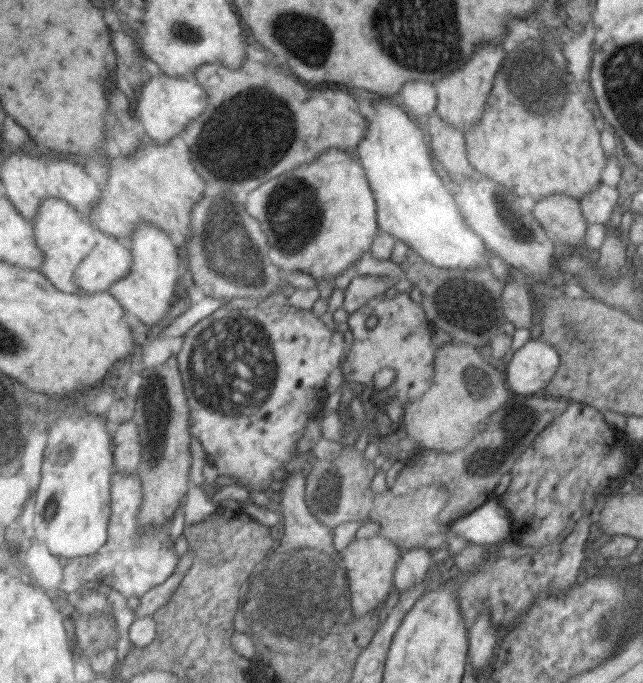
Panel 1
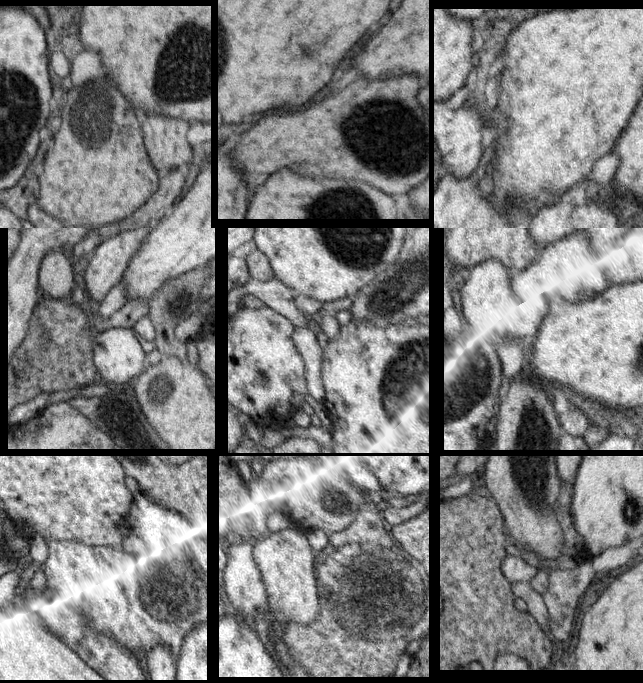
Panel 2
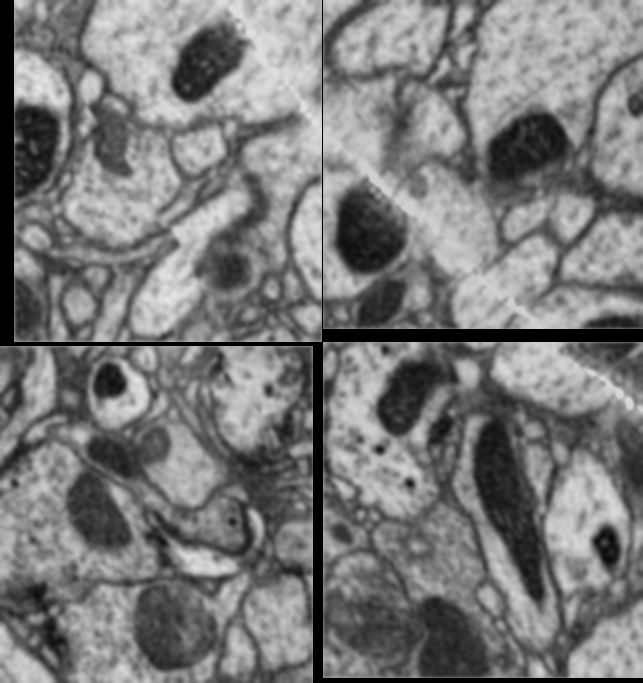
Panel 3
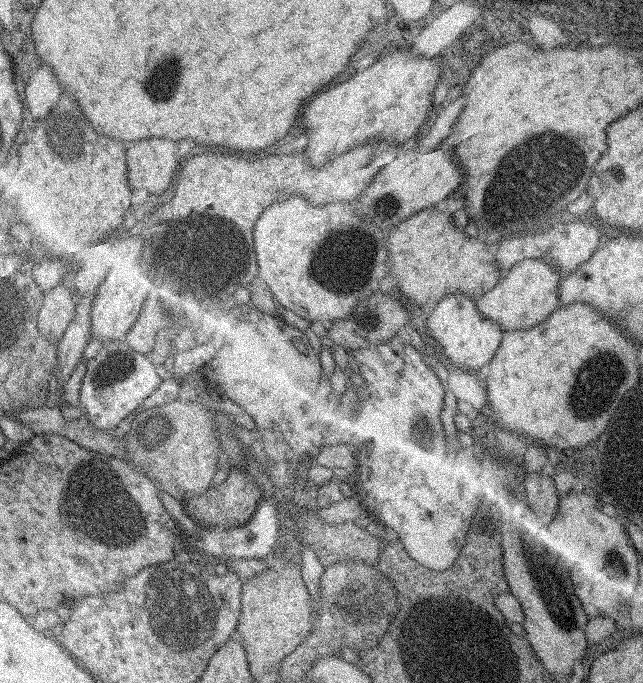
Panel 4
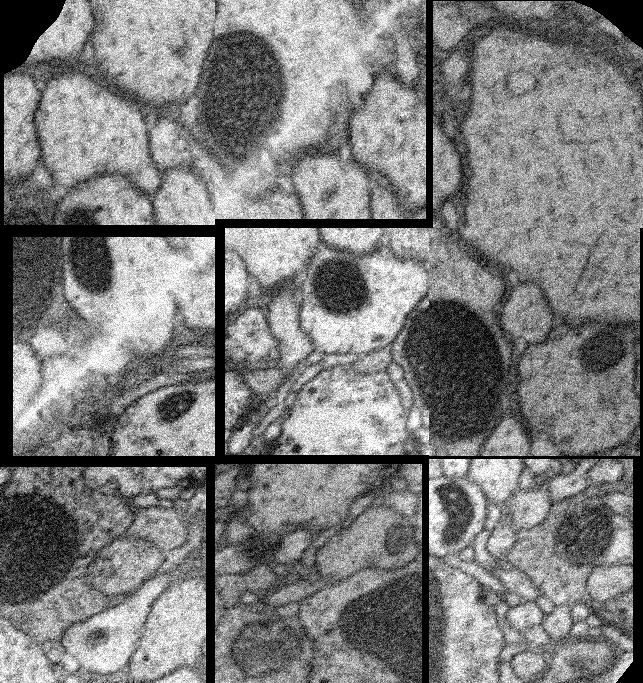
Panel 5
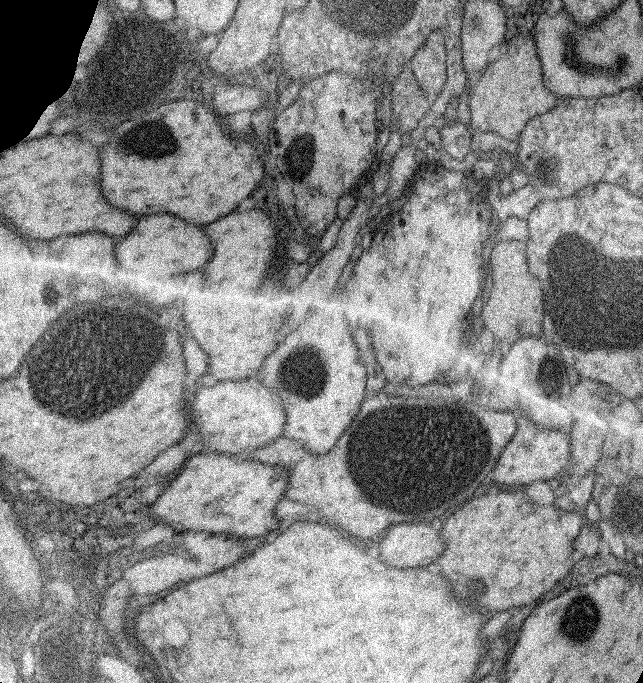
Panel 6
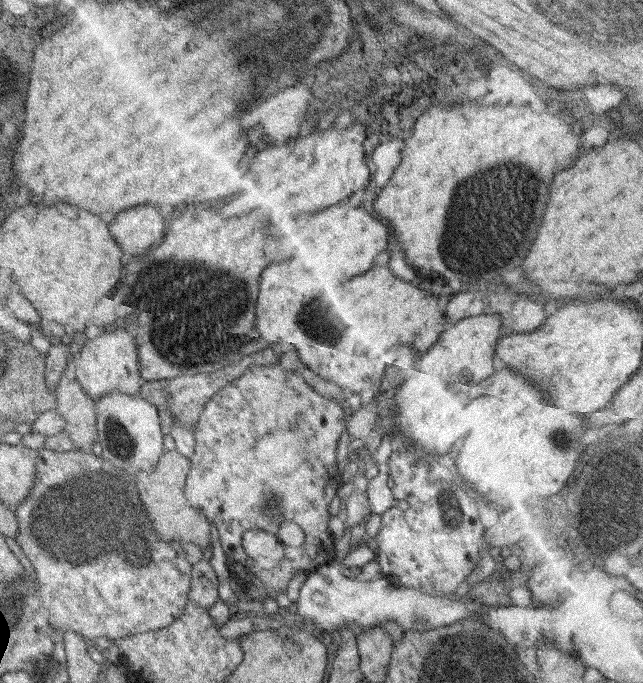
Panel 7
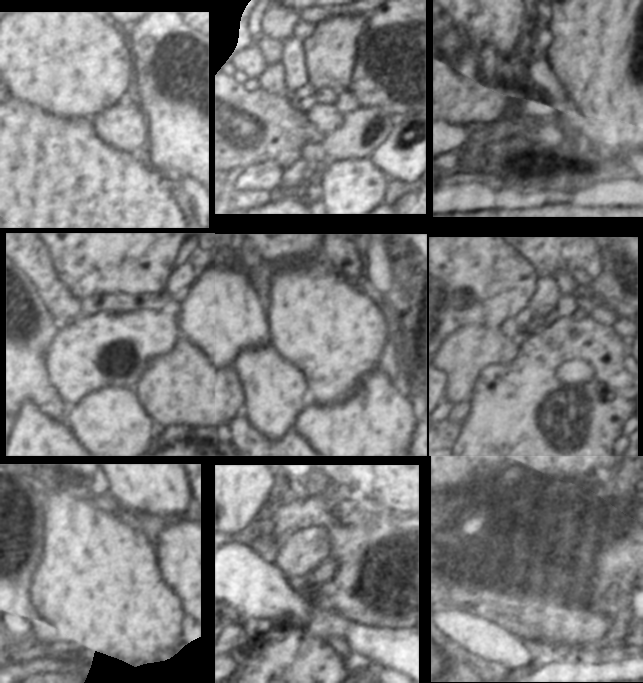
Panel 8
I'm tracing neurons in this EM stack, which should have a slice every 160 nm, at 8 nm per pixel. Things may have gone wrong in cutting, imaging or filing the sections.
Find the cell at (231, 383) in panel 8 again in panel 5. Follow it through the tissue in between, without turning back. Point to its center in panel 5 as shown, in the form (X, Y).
(276, 243)

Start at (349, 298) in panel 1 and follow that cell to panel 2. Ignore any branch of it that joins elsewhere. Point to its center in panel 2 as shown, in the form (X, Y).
(276, 294)

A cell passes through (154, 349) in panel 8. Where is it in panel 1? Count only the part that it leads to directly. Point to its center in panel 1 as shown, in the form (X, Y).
(318, 219)

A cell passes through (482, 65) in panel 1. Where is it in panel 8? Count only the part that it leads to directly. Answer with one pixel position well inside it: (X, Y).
(122, 126)

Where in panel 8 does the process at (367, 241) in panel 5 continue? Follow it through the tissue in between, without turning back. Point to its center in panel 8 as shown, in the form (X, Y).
(111, 421)

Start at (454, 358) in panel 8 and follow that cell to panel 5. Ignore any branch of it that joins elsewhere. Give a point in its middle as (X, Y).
(380, 538)

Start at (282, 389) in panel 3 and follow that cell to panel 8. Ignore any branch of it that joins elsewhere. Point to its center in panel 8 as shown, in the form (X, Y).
(99, 243)

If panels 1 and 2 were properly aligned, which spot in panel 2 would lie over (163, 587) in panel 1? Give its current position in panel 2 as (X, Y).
(506, 565)

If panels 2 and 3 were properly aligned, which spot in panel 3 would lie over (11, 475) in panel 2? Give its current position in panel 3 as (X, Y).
(25, 508)

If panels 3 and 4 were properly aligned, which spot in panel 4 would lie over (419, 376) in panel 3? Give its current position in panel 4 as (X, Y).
(429, 376)

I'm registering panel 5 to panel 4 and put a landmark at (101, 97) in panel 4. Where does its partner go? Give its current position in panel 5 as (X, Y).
(610, 274)

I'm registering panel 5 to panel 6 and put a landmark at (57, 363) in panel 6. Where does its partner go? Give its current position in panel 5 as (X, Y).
(221, 74)

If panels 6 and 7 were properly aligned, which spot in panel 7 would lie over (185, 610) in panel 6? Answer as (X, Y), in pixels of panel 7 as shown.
(296, 27)

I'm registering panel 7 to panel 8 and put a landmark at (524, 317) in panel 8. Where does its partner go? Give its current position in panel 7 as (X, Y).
(194, 573)

